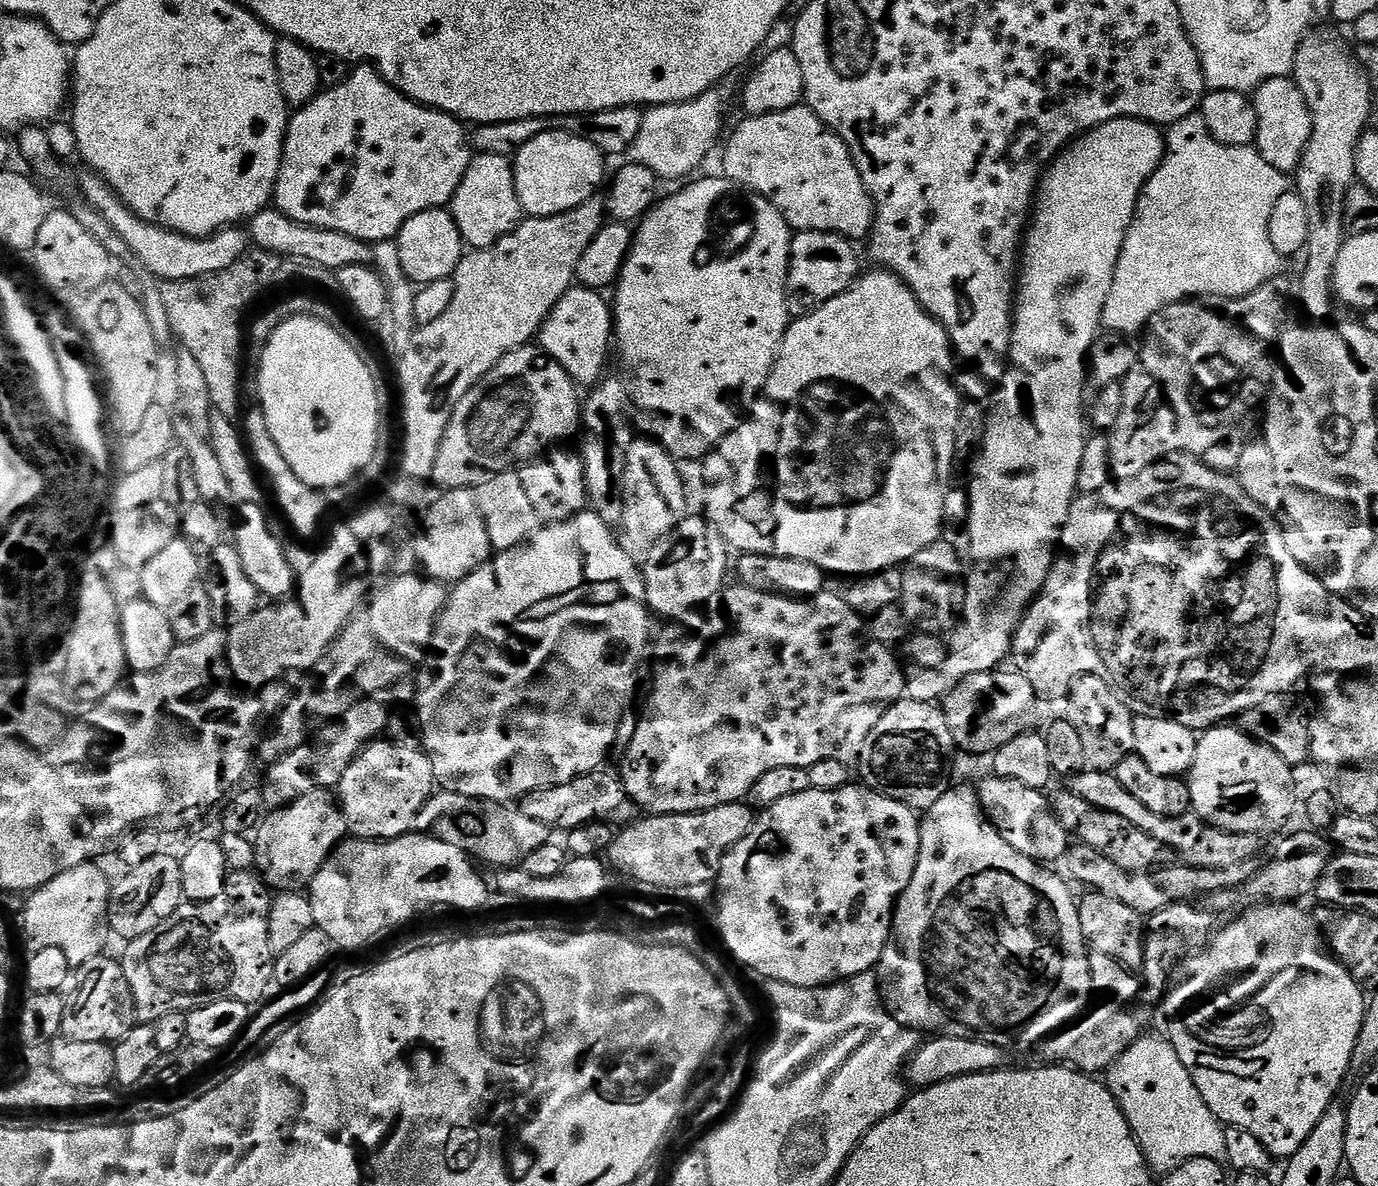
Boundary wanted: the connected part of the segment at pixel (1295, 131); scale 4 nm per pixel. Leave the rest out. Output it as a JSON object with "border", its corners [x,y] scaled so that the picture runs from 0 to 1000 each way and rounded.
{"border":[[[934,64],[922,66],[911,73],[908,86],[913,96],[911,127],[919,133],[919,137],[922,137],[922,140],[925,140],[925,143],[933,147],[940,146],[952,112],[951,93],[948,89],[948,83],[945,83],[945,76],[942,76],[940,68]]]}

